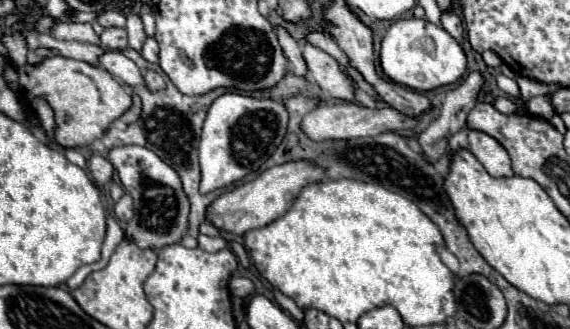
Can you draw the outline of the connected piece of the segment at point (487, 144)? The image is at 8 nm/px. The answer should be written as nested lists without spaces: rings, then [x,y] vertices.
[[[463,128],[449,138],[449,150],[457,152],[459,148],[467,148],[469,152],[473,152],[491,176],[513,176],[507,150],[493,136],[479,130]]]

